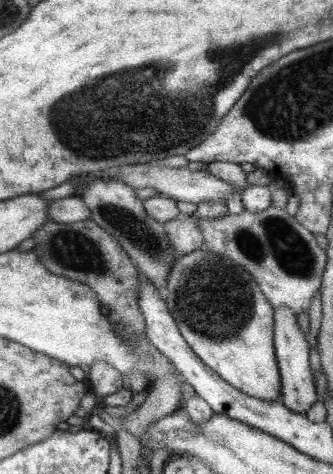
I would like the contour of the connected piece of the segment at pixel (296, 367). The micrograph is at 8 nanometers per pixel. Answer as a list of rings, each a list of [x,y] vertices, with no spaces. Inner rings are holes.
[[[290,307],[274,308],[274,348],[281,376],[281,403],[290,411],[306,414],[317,401],[316,386],[310,368],[310,345],[298,325],[297,316]]]

